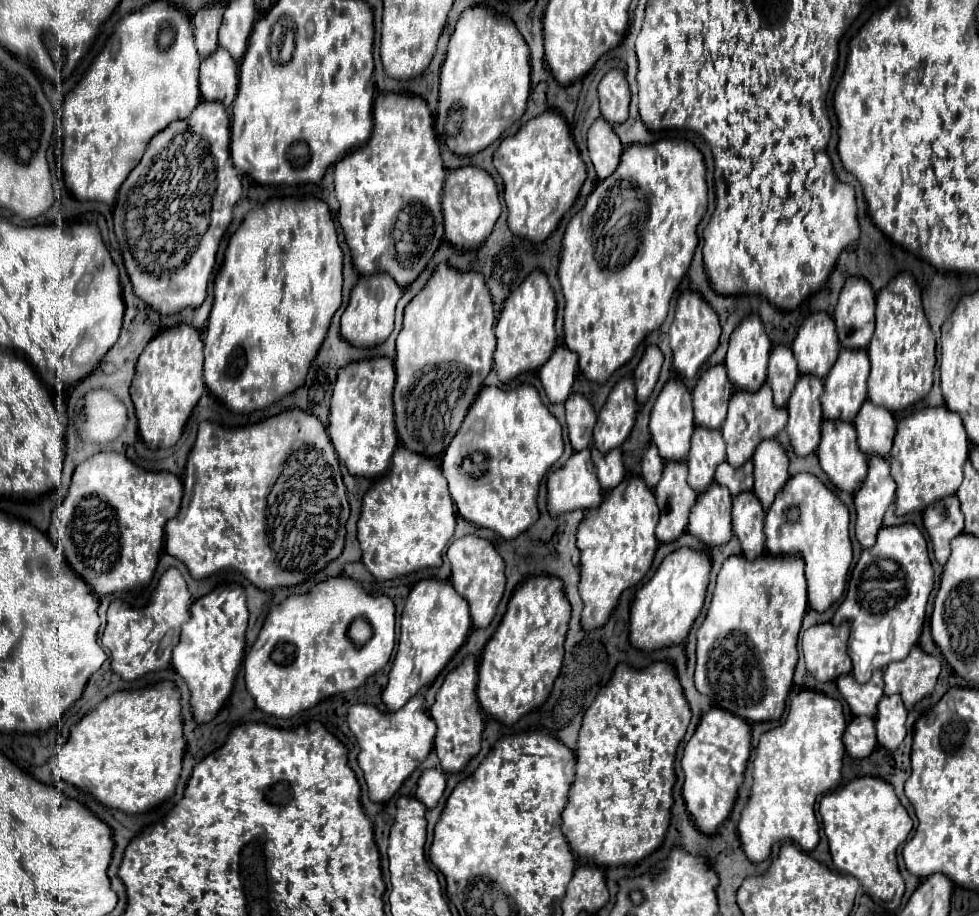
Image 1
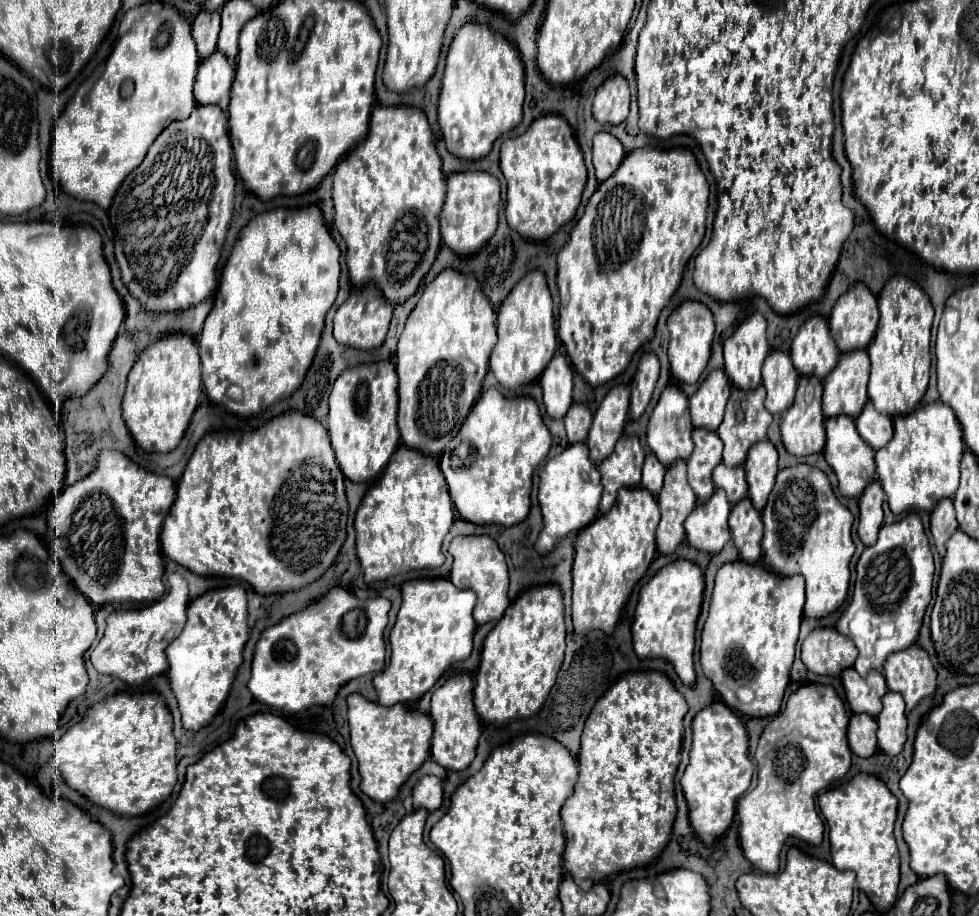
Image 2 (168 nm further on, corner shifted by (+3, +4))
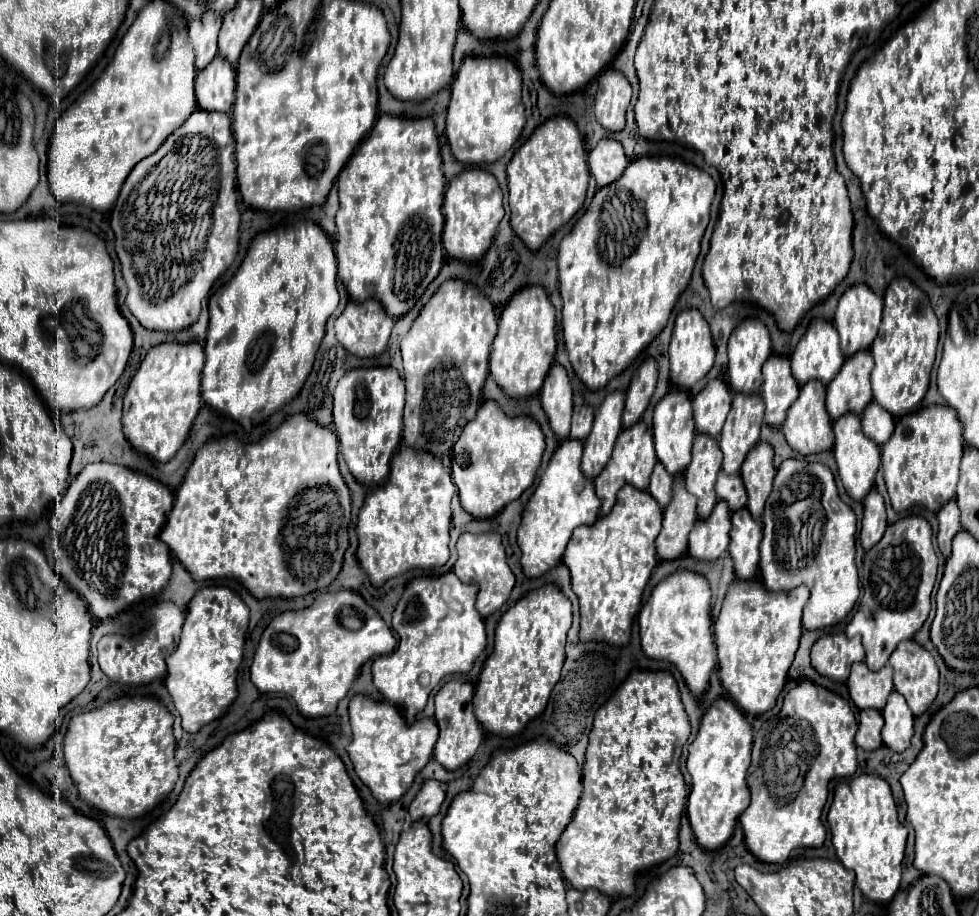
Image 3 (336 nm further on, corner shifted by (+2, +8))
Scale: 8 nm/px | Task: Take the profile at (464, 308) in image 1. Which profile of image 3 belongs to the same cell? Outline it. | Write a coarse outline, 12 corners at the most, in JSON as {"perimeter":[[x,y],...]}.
{"perimeter":[[447,280],[401,340],[403,438],[451,452],[477,414],[497,316]]}

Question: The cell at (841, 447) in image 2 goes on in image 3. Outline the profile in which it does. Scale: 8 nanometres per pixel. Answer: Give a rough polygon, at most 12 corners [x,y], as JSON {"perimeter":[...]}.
{"perimeter":[[857,414],[833,422],[845,492],[863,500],[881,464]]}

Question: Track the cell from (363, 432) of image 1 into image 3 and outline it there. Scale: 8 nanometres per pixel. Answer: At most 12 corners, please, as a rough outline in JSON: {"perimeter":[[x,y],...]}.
{"perimeter":[[357,368],[335,390],[343,458],[385,484],[403,432],[395,368]]}

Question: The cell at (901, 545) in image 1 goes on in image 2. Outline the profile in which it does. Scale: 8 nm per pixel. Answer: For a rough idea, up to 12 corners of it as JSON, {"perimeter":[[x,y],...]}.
{"perimeter":[[918,514],[864,548],[846,608],[854,670],[916,642],[934,560]]}

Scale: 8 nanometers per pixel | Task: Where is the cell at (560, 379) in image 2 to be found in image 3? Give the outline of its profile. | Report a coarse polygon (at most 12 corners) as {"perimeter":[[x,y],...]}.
{"perimeter":[[555,364],[539,400],[555,436],[567,440],[573,392]]}

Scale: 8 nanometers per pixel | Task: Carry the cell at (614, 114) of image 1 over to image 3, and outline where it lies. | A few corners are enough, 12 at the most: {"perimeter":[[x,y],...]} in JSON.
{"perimeter":[[619,70],[599,76],[595,118],[609,130],[625,128],[631,84]]}

